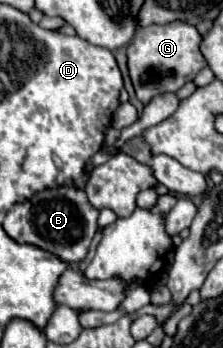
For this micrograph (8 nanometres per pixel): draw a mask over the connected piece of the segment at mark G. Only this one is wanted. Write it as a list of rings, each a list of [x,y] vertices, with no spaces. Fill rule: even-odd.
[[[175,20],[169,24],[155,24],[155,26],[145,26],[137,30],[137,36],[133,38],[133,42],[127,46],[127,58],[129,58],[129,74],[131,74],[131,82],[135,88],[137,98],[147,104],[151,98],[159,96],[159,94],[167,94],[167,92],[177,92],[179,88],[183,88],[187,82],[191,82],[197,72],[201,68],[207,66],[207,60],[203,58],[199,44],[201,44],[201,34],[197,32],[195,26]],[[151,72],[151,76],[147,80],[145,74]]]

